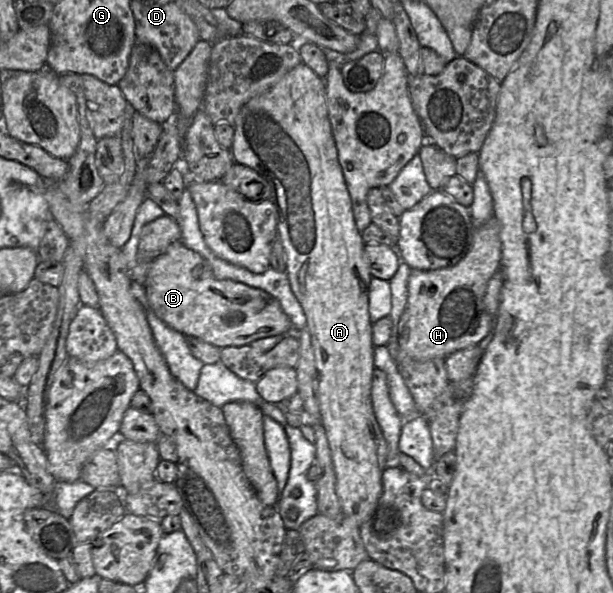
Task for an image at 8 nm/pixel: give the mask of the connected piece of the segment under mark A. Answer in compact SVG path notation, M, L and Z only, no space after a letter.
M303 63L298 64L269 90L255 96L245 103L239 110L233 122L233 129L234 136L230 152L234 161L237 164L241 164L255 170L269 182L272 189L270 200L274 201L278 208L279 219L277 223L277 237L282 243L285 254L285 272L287 273L291 289L304 311L306 317L306 328L311 337L315 365L318 372L318 401L321 422L324 426L331 450L336 474L336 494L339 498L343 514L353 518L356 524L360 526L374 510L382 494L382 474L384 469L387 467L388 445L376 420L371 400L372 375L375 366L374 346L372 343L373 324L369 315L368 293L372 275L369 272L368 265L364 257L365 242L361 236L361 232L358 231L356 227L352 213L351 199L338 161L337 149L328 118L324 78L317 76Z

